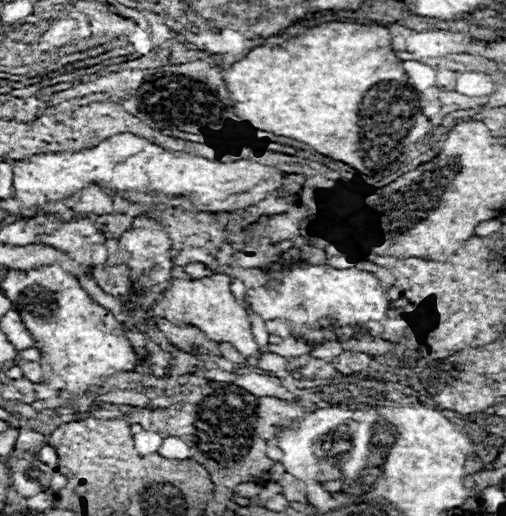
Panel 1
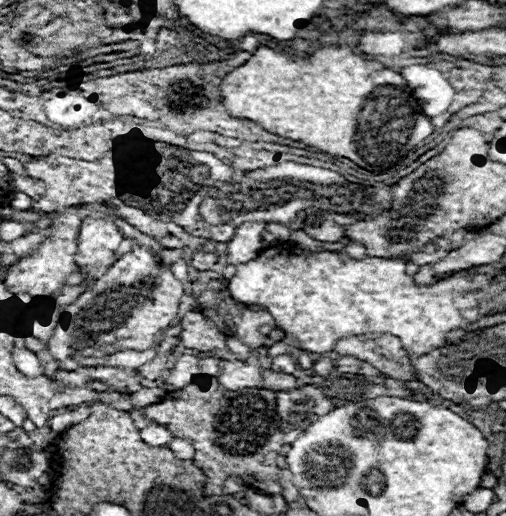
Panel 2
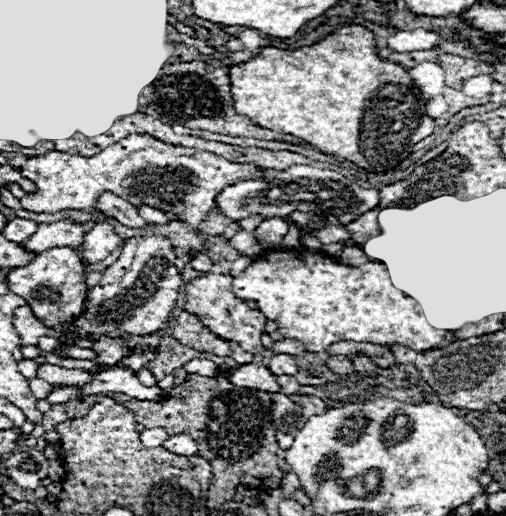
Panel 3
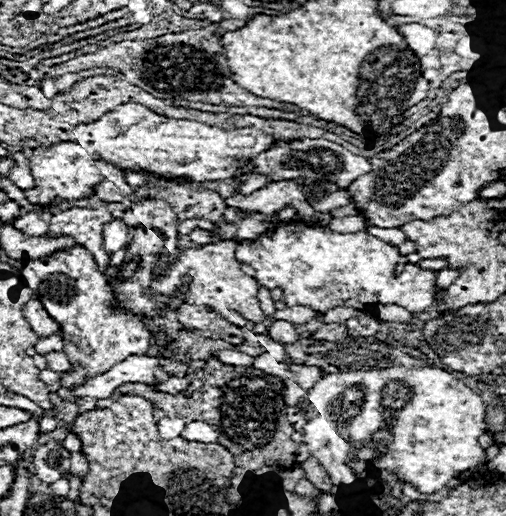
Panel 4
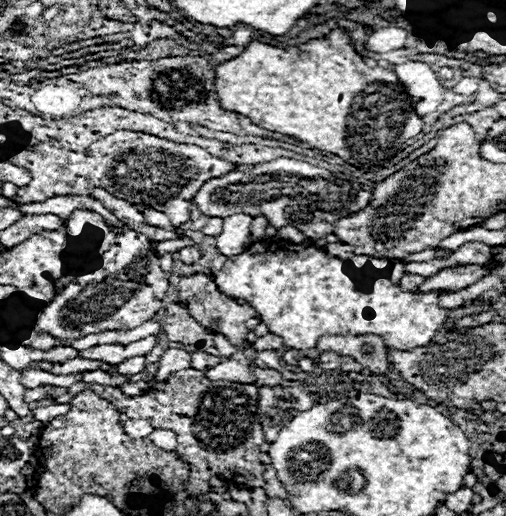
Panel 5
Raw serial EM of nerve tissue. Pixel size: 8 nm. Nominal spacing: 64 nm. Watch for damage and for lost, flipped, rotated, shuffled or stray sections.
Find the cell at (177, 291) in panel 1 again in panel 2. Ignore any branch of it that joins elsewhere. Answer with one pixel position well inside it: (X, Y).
(231, 317)

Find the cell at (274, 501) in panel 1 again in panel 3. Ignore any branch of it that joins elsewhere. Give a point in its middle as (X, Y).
(293, 512)

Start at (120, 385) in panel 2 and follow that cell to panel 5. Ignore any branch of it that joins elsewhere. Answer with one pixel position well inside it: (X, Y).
(78, 365)

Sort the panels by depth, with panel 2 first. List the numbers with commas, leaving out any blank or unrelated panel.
2, 5, 3, 4, 1

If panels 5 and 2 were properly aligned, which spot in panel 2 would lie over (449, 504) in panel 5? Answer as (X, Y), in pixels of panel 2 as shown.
(468, 505)

